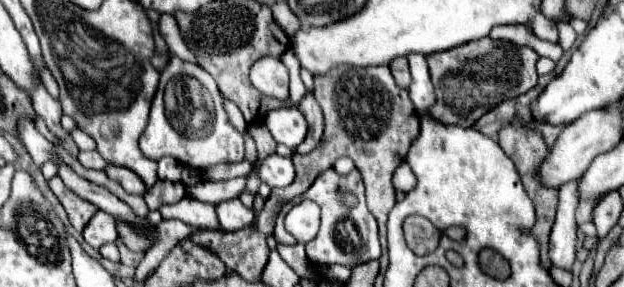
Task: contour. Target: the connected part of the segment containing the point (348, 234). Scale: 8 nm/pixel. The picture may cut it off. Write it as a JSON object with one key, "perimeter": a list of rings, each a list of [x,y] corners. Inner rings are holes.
{"perimeter":[[[328,168],[324,170],[316,180],[314,184],[302,194],[298,196],[296,200],[292,200],[290,204],[286,204],[282,208],[282,212],[278,214],[278,220],[276,220],[276,230],[274,230],[274,238],[278,244],[284,244],[284,246],[294,246],[296,240],[292,234],[286,232],[284,228],[284,216],[286,212],[304,202],[304,200],[314,200],[320,210],[322,210],[322,226],[320,226],[320,232],[316,234],[314,240],[310,240],[306,244],[306,256],[310,260],[312,266],[328,266],[328,264],[342,264],[342,266],[358,266],[358,264],[364,264],[368,260],[376,260],[380,258],[380,242],[378,242],[378,226],[376,226],[376,218],[370,214],[370,210],[366,208],[366,200],[364,200],[364,184],[362,184],[362,178],[360,178],[360,172],[358,170],[352,170],[350,174],[338,174],[334,168]],[[340,190],[350,190],[358,196],[358,206],[354,210],[346,210],[342,204],[340,204],[340,196],[338,192]]]}

